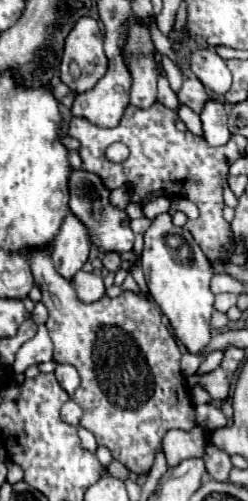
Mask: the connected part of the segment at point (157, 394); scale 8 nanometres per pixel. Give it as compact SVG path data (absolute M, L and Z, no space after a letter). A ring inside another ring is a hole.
M49 249L33 251L27 255L35 283L43 291L43 303L49 309L47 329L55 347L55 361L73 365L81 375L81 385L73 393L73 401L83 409L81 425L95 435L99 445L111 449L113 457L121 461L129 471L137 475L151 471L155 453L161 449L165 433L169 429L189 431L197 425L195 405L185 385L185 375L179 369L181 351L171 331L163 325L159 305L155 301L139 297L133 291L123 291L115 299L103 297L95 303L83 303L77 299L71 281L55 271Z

